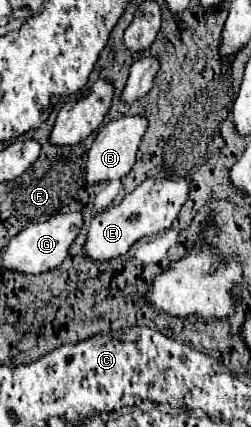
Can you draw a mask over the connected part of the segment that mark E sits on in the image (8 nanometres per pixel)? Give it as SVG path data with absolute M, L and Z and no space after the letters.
M160 178L144 180L134 192L124 196L124 200L118 206L98 212L92 218L88 238L82 248L84 258L94 262L118 258L124 256L134 242L168 230L176 220L182 204L186 202L188 192L190 192L190 184L186 180L160 180Z

